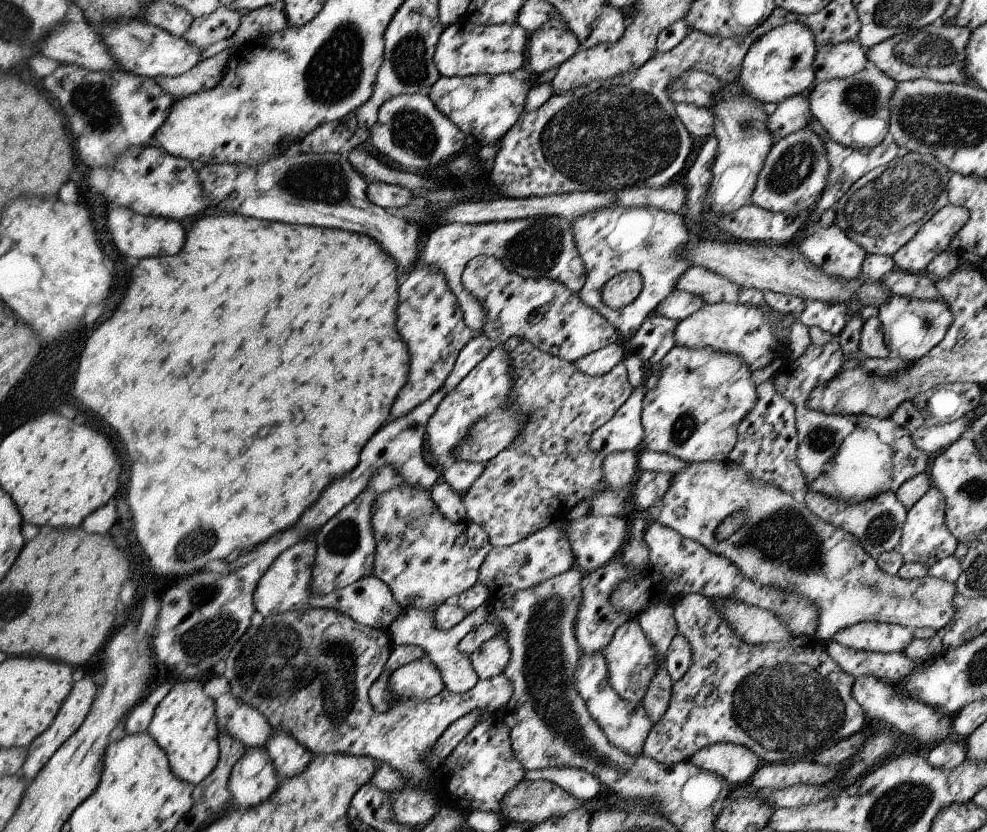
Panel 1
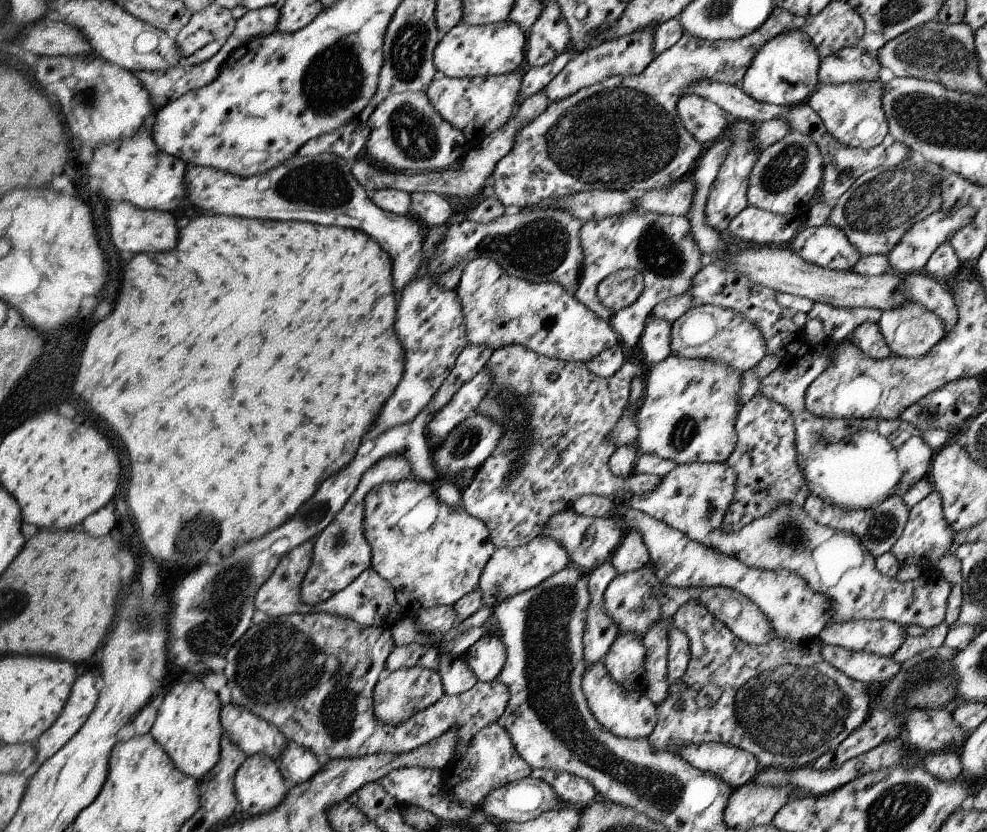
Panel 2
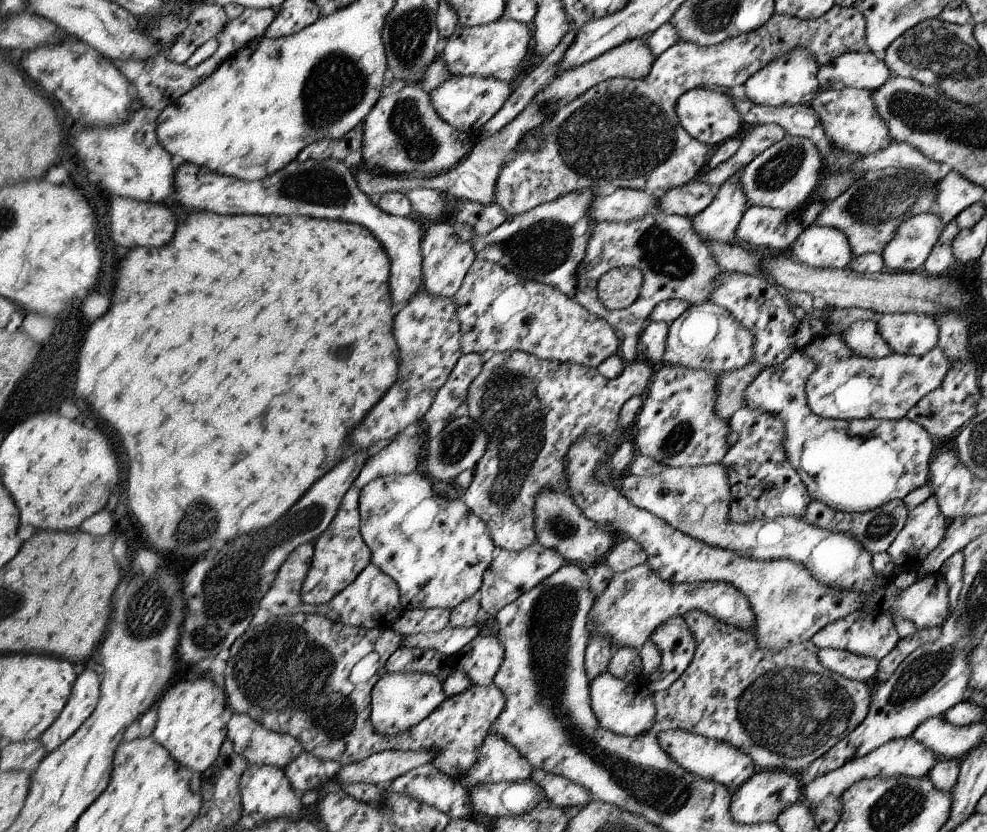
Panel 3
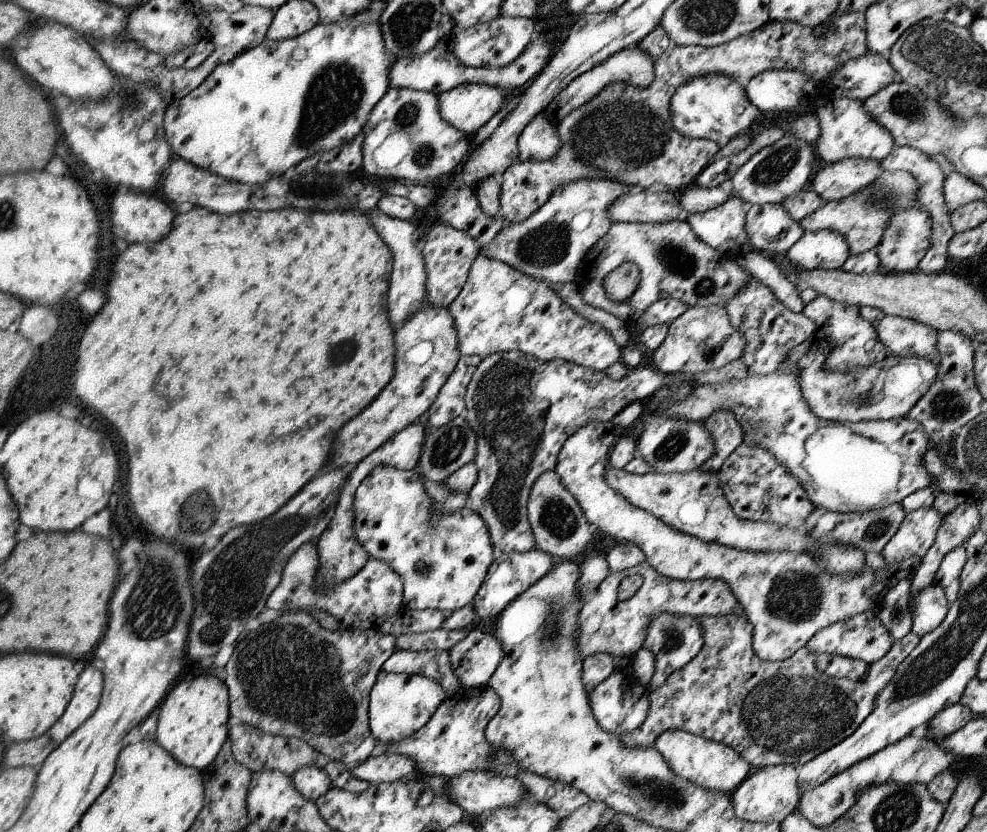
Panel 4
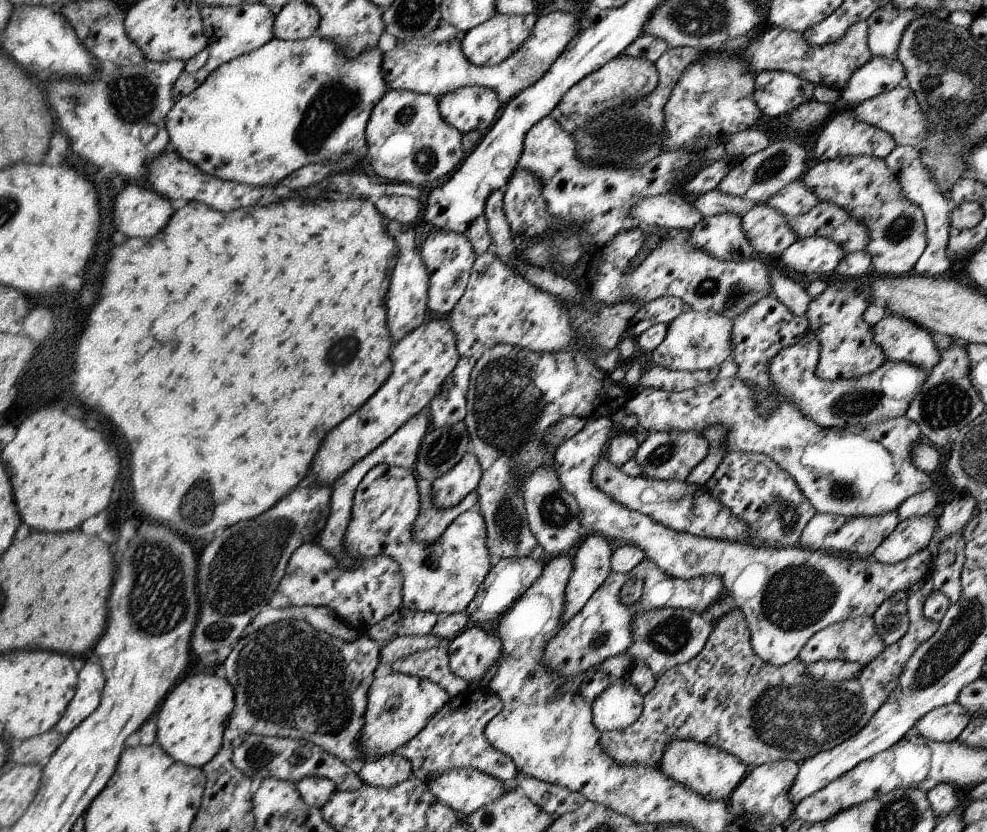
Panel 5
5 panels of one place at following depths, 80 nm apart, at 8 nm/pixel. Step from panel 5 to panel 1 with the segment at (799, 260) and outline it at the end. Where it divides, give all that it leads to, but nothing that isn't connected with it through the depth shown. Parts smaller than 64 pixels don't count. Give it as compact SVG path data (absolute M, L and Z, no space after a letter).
M836 224L818 227L806 235L799 244L798 251L829 275L845 279L860 279L861 266L867 252L858 246Z

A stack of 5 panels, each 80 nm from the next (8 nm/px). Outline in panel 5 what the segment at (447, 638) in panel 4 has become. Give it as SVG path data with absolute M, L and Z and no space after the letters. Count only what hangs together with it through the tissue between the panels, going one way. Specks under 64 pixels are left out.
M432 633L429 635L424 635L423 637L396 637L390 642L384 644L380 654L380 656L382 656L380 664L390 666L393 665L397 660L411 655L412 653L430 650L438 645L442 646L442 644L447 645L444 639L439 639Z

